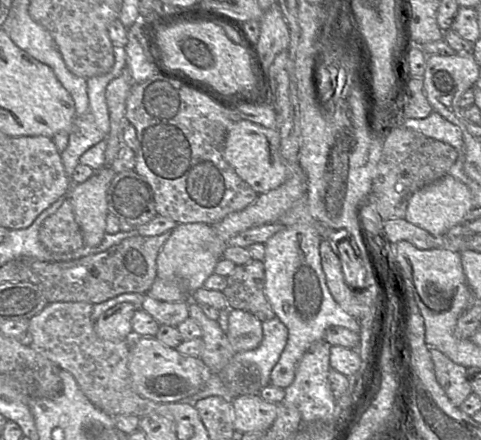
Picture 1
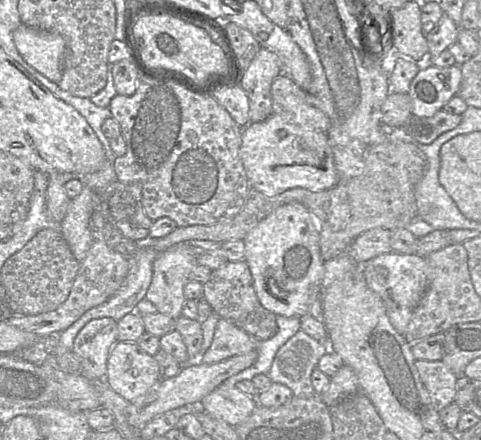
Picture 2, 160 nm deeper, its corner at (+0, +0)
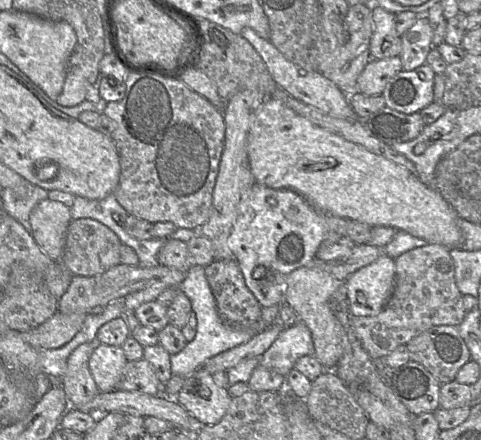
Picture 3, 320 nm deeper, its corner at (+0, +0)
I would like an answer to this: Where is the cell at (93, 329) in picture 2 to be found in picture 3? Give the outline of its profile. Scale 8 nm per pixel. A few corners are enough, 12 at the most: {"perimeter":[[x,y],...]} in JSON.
{"perimeter":[[97,342],[79,345],[61,378],[67,402],[89,412],[98,388],[89,370]]}

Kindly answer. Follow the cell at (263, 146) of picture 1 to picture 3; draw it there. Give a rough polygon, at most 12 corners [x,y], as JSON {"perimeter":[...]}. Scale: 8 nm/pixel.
{"perimeter":[[267,99],[255,182],[448,249],[461,217],[407,169]]}

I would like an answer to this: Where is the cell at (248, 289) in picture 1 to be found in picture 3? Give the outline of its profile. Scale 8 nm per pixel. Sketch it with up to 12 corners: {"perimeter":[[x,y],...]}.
{"perimeter":[[233,257],[205,276],[222,320],[259,333],[262,307]]}

